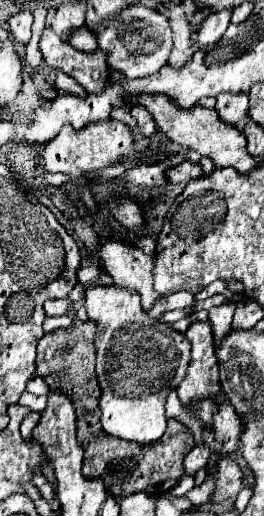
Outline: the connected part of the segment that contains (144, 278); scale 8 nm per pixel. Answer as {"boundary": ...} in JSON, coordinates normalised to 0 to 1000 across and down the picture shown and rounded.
{"boundary":[[[405,465],[383,473],[383,504],[398,527],[428,539],[436,554],[504,562],[534,574],[534,597],[572,605],[572,597],[625,581],[580,558],[580,500],[534,481]]]}

